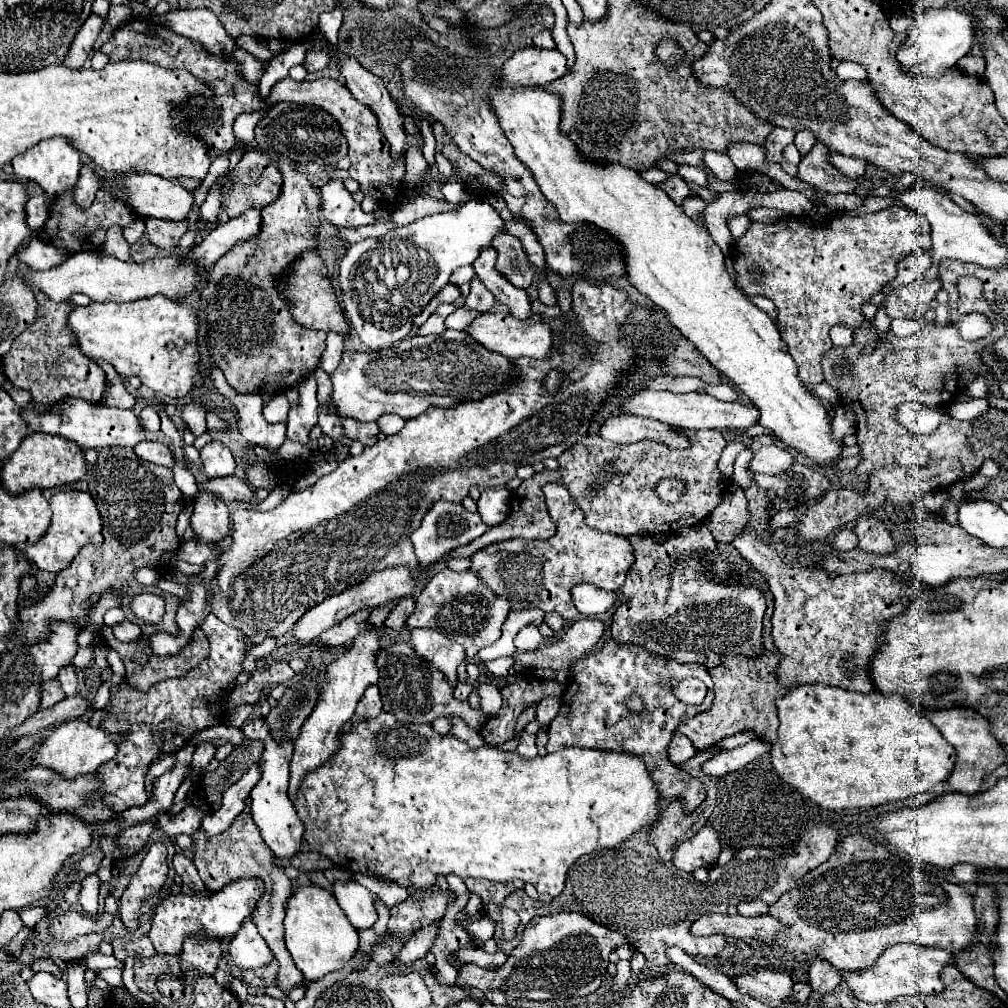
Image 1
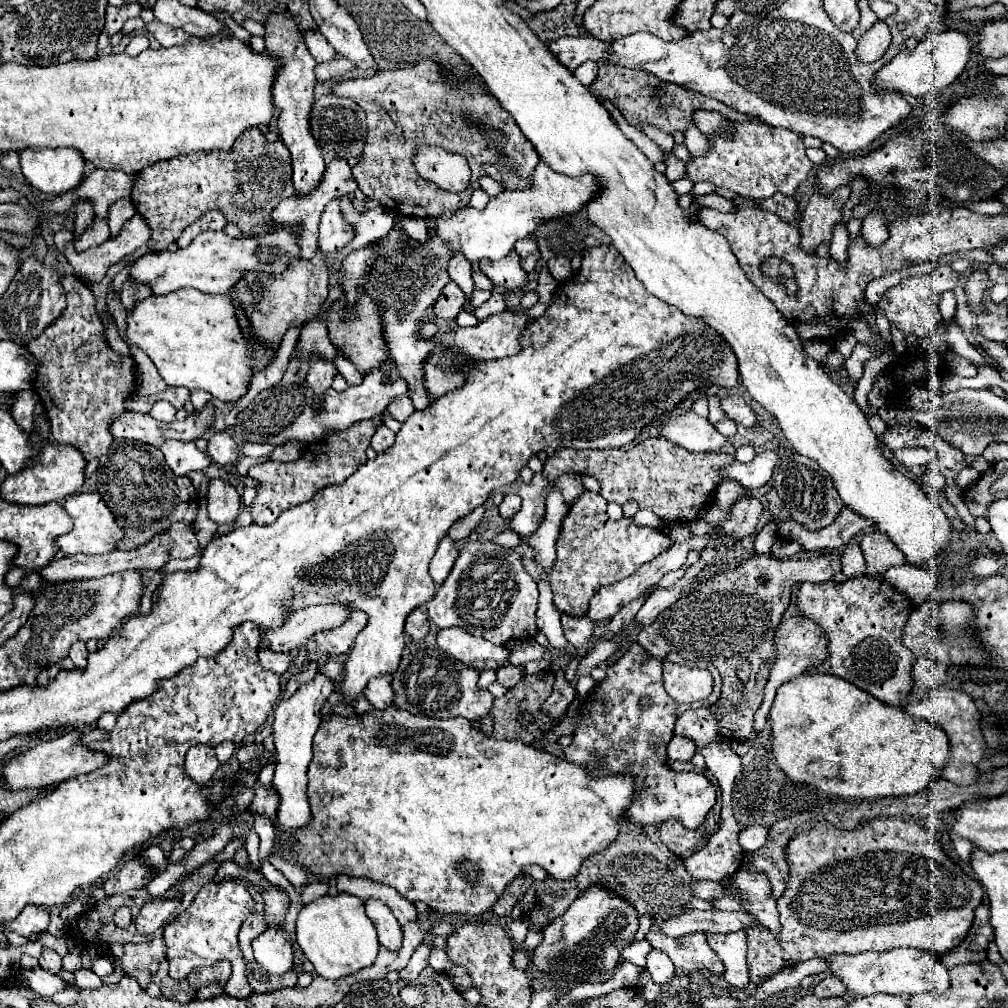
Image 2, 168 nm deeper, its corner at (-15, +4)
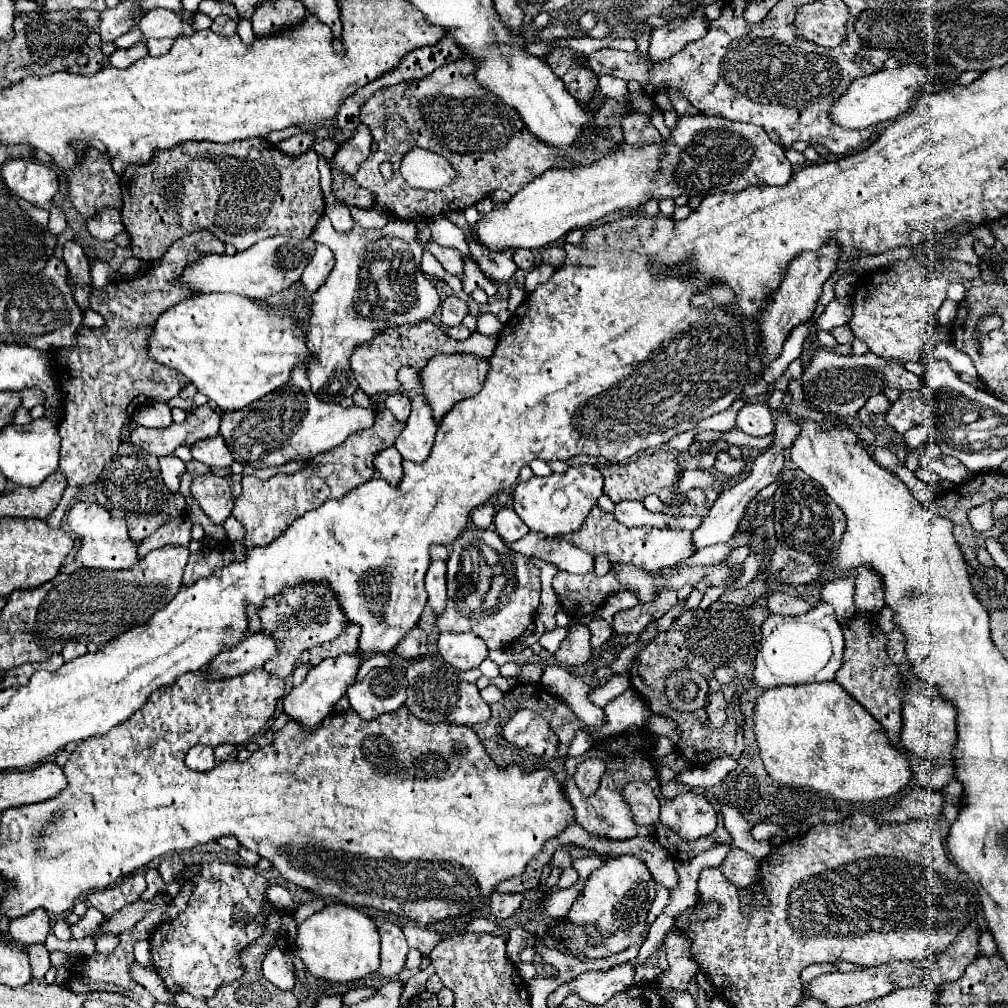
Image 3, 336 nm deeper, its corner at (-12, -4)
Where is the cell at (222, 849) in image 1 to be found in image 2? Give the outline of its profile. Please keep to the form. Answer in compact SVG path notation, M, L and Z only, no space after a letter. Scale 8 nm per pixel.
M274 886L266 892L260 892L262 900L264 900L264 910L266 910L266 920L268 920L268 926L272 928L280 928L284 916L286 916L286 910L288 910L288 894L286 890Z

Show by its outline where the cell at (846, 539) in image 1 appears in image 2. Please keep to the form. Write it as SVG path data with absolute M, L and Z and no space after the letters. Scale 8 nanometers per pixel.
M850 544L846 548L846 552L842 554L842 574L846 578L856 578L856 576L862 576L864 574L864 556L862 556L862 550L858 548L858 544Z

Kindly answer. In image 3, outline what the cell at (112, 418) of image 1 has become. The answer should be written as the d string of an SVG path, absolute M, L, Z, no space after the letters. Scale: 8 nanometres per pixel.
M209 404L193 410L183 424L171 424L167 428L143 428L137 426L127 438L131 444L147 450L155 456L169 456L179 446L193 446L199 440L215 438L219 432L221 416L209 408Z

